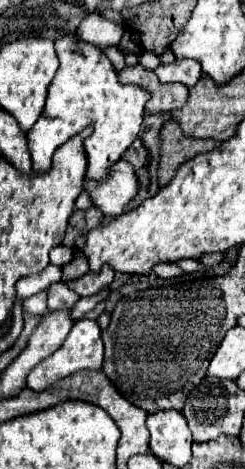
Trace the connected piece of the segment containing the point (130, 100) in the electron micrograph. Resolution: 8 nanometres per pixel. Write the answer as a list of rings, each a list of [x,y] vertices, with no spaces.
[[[59,38],[55,42],[55,50],[59,56],[59,70],[49,86],[41,118],[27,132],[33,172],[49,172],[55,150],[83,128],[93,126],[93,134],[83,144],[87,154],[87,180],[103,182],[109,178],[113,164],[121,160],[123,152],[137,138],[149,94],[139,86],[121,84],[107,56],[93,44],[77,42],[77,46],[65,46],[65,38]]]

